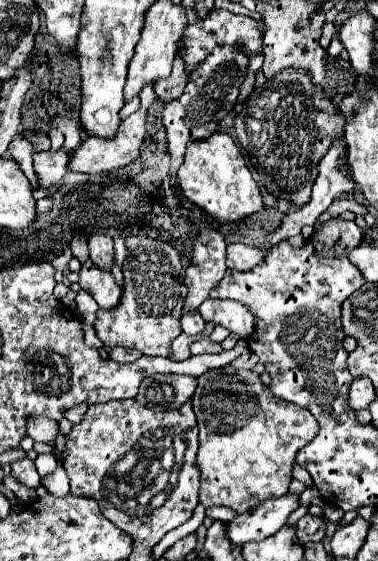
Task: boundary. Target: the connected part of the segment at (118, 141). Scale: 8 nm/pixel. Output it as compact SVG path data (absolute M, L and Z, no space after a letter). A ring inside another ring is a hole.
M151 84L144 86L140 95L140 108L137 113L129 115L127 119L123 119L119 133L115 135L115 139L97 139L97 137L89 137L81 143L81 147L73 153L67 169L75 171L75 173L103 173L103 171L111 171L111 169L119 169L129 165L137 155L139 155L139 147L143 145L143 135L145 135L145 113L147 109L153 105L153 101L157 99L157 95Z

